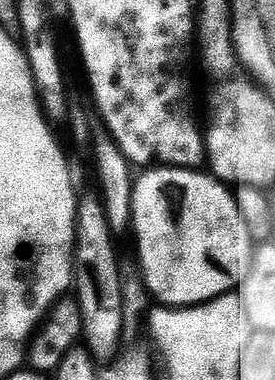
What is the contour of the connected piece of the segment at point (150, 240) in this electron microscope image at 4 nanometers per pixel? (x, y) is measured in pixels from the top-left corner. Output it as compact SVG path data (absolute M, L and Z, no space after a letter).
M154 165L146 169L142 178L138 177L133 183L133 205L131 211L133 220L131 223L132 233L137 233L137 258L141 261L141 274L145 277L145 286L149 289L149 294L154 299L154 303L168 307L192 307L201 303L209 302L213 298L223 297L225 294L232 294L245 281L247 272L253 263L253 252L255 243L251 232L247 232L247 224L243 224L243 216L239 216L239 208L234 191L224 182L218 182L212 173L204 172L200 169L181 170L177 166Z

